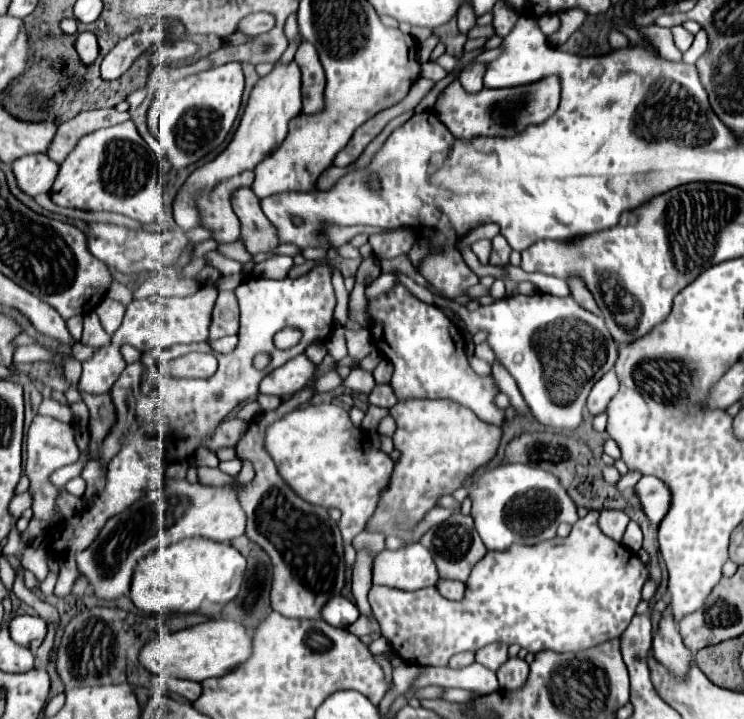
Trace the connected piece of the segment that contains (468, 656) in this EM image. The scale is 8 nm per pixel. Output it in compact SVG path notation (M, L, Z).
M463 651L463 653L457 653L457 655L451 657L449 667L459 669L459 667L467 667L467 665L471 665L473 661L475 661L475 653L471 653L471 651Z

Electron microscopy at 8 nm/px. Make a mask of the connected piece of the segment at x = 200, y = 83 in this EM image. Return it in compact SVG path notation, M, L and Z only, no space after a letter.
M227 63L179 79L167 95L161 91L155 93L153 103L147 111L147 125L153 137L165 147L167 159L175 169L183 169L199 161L225 141L229 129L233 127L233 121L237 119L243 87L245 81L241 65Z

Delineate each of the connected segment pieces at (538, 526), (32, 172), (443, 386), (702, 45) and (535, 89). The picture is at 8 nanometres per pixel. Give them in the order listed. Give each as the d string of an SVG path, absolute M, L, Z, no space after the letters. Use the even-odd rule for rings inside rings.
M501 465L485 471L481 479L469 485L469 497L473 499L471 517L475 519L477 533L483 537L487 549L505 551L511 543L537 545L553 539L559 523L577 521L577 505L563 489L561 481L531 465Z
M29 155L13 163L17 185L29 197L35 197L39 193L49 193L57 171L59 165L51 161L47 155Z
M401 283L393 289L389 289L389 293L381 295L381 299L367 301L367 315L371 319L371 335L373 335L375 347L395 367L393 379L391 379L391 387L393 387L395 395L399 397L399 401L425 399L425 397L429 397L429 399L455 399L461 405L475 411L475 415L479 415L479 419L485 419L487 423L493 423L493 425L503 425L505 411L495 405L495 397L497 397L499 389L497 389L493 377L491 375L481 377L469 367L467 355L463 349L463 333L453 323L449 323L449 319L443 315L443 311L439 311L434 304L424 304L428 303L419 301Z
M701 29L701 31L695 35L695 41L693 41L693 45L689 47L689 51L683 53L683 61L685 61L685 63L695 63L695 61L705 53L705 49L707 49L707 33Z
M547 77L531 85L521 85L513 89L487 89L479 91L479 95L467 95L461 83L455 79L449 83L437 97L433 111L439 119L449 127L449 131L459 139L471 139L479 135L499 135L499 137L513 137L521 133L527 125L547 121L559 105L559 79Z

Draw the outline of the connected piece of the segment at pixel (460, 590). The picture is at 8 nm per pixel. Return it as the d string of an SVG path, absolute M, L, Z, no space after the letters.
M439 577L435 587L439 589L439 593L445 599L451 599L451 601L461 601L463 595L465 595L465 583L457 583L457 581L451 581L451 579L441 579Z

